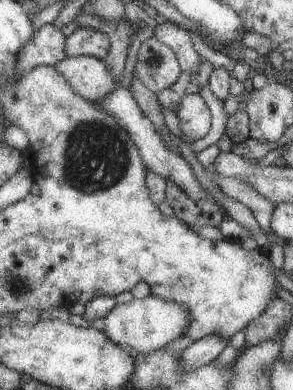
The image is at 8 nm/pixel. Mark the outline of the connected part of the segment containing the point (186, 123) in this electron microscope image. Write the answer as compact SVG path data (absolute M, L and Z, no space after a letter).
M199 94L183 95L175 107L175 116L183 137L193 142L203 137L210 128L209 108Z

